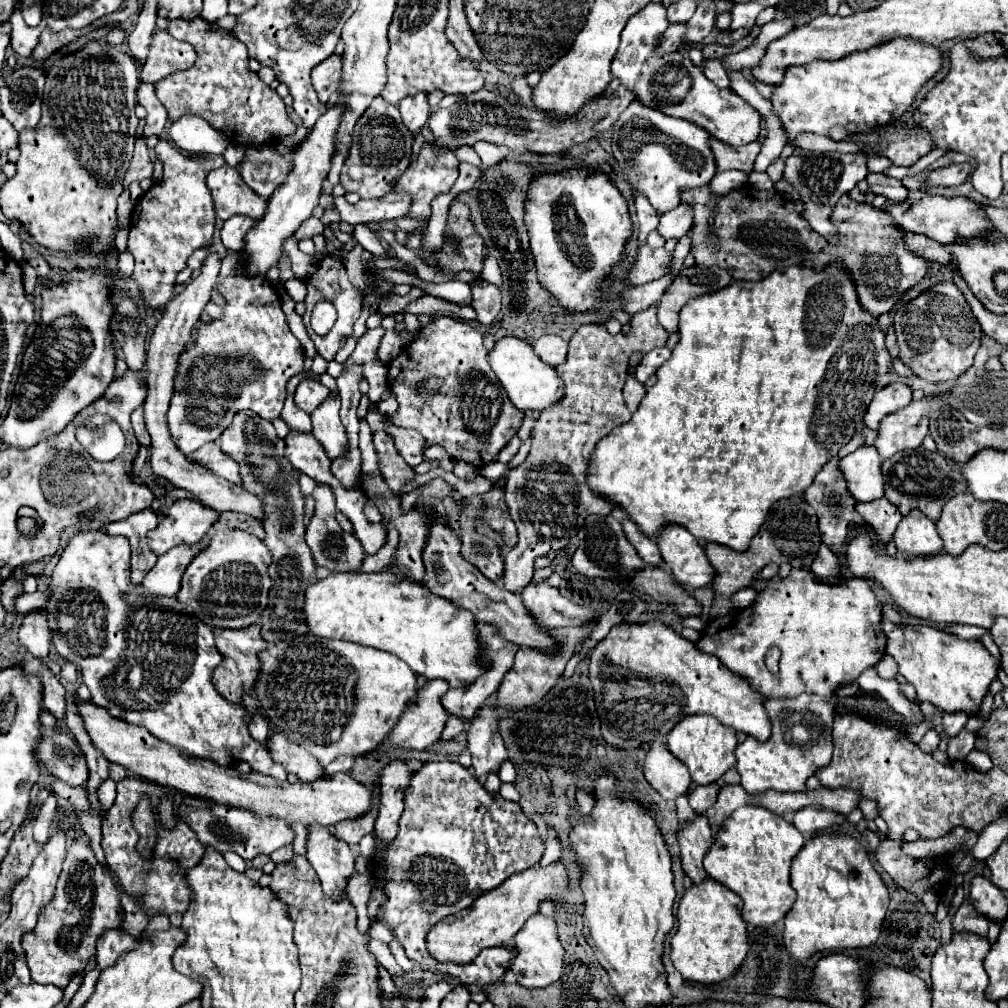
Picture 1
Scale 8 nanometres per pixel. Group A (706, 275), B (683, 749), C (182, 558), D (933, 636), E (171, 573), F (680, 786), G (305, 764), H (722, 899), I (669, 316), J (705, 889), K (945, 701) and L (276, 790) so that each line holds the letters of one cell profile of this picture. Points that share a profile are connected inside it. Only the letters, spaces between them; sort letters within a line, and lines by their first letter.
A I
B
C E
D K
F
G
H J
L

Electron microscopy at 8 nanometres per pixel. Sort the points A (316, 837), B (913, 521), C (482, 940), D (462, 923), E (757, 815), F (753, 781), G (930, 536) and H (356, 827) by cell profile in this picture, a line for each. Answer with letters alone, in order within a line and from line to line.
A
B G
C D
E
F
H

